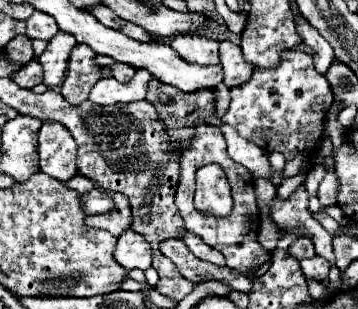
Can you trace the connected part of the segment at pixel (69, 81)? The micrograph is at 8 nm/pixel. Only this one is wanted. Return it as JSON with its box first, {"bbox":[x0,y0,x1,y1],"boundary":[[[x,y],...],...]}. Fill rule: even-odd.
{"bbox":[60,44,104,104],"boundary":[[[76,44],[68,58],[68,70],[66,78],[60,86],[60,94],[70,104],[80,104],[88,98],[92,86],[104,76],[104,70],[96,64],[98,54],[92,52],[86,44]]]}

